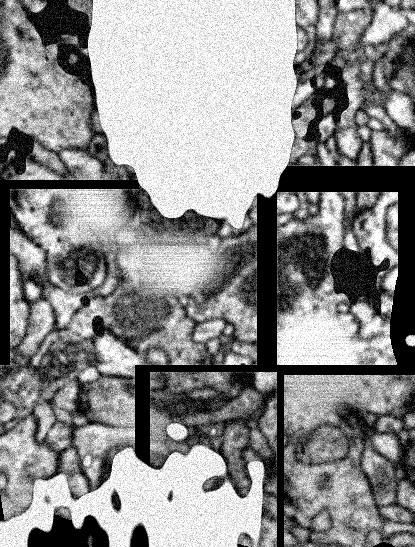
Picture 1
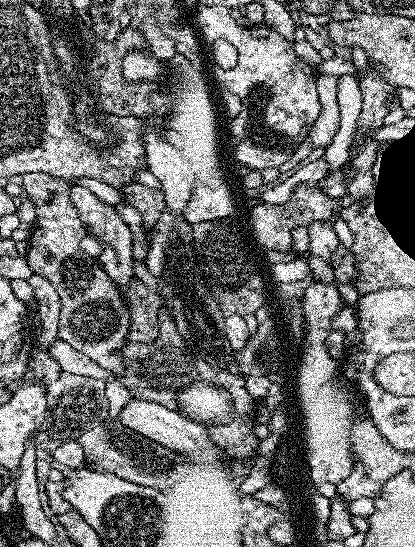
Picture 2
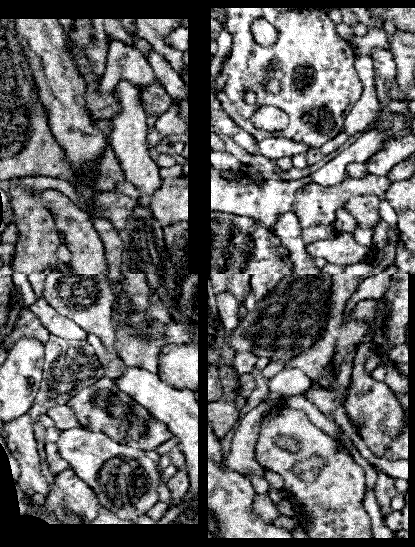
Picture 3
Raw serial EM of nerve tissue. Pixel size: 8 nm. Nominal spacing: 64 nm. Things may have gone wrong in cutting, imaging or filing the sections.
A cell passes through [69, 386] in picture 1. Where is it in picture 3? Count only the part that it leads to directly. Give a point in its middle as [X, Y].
[63, 416]

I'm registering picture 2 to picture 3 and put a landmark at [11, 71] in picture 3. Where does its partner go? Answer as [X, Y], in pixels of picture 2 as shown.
[32, 68]

